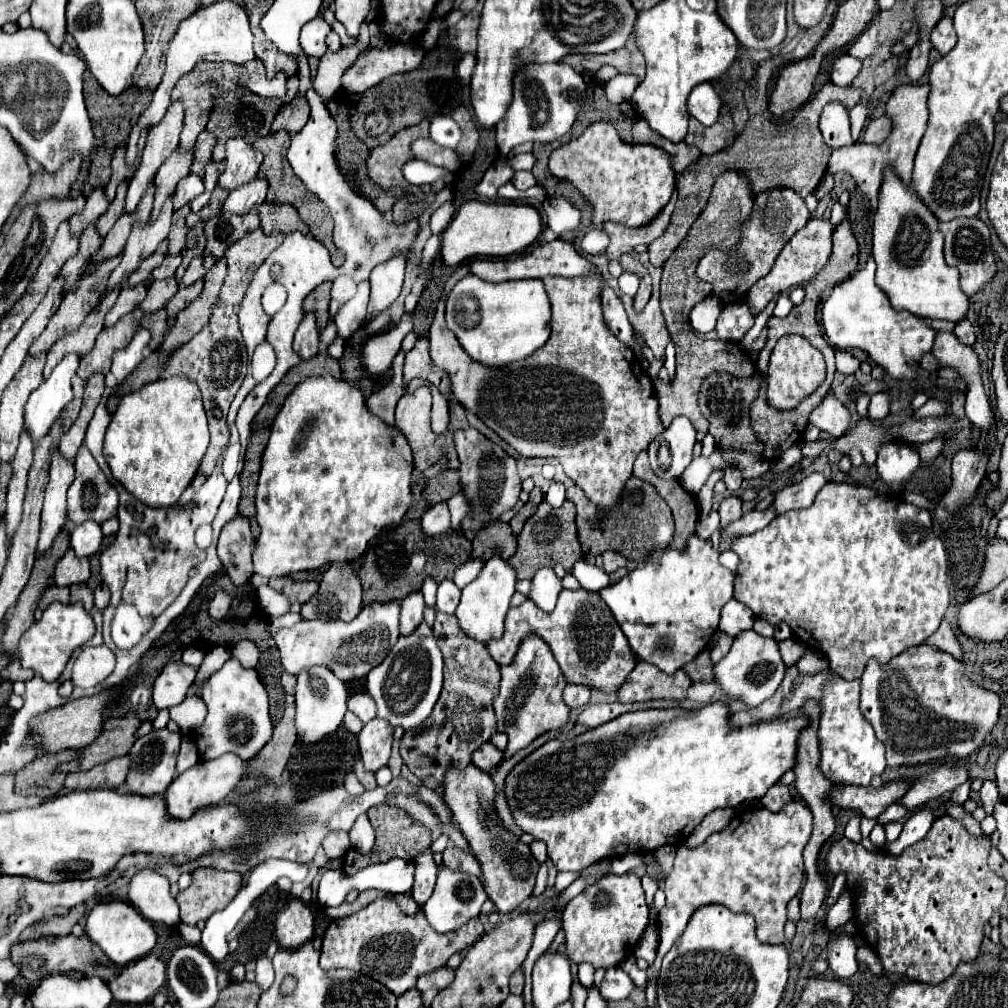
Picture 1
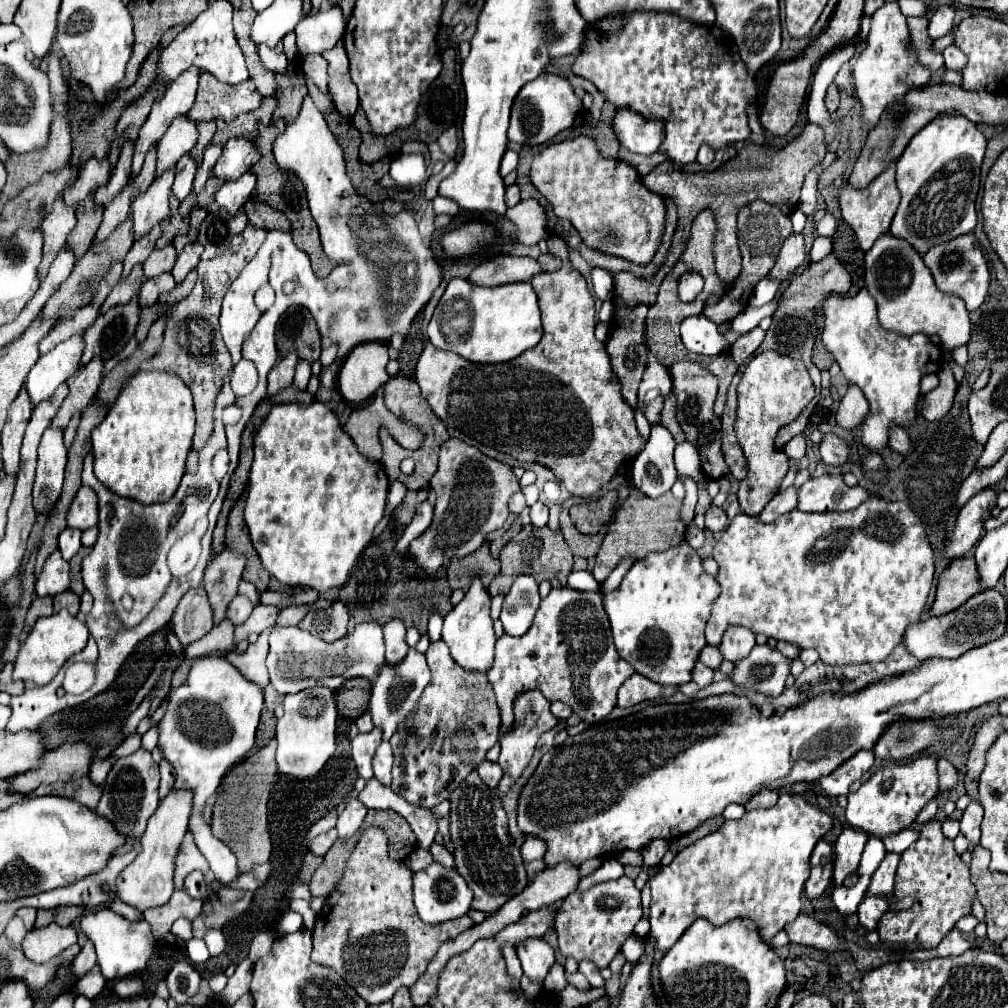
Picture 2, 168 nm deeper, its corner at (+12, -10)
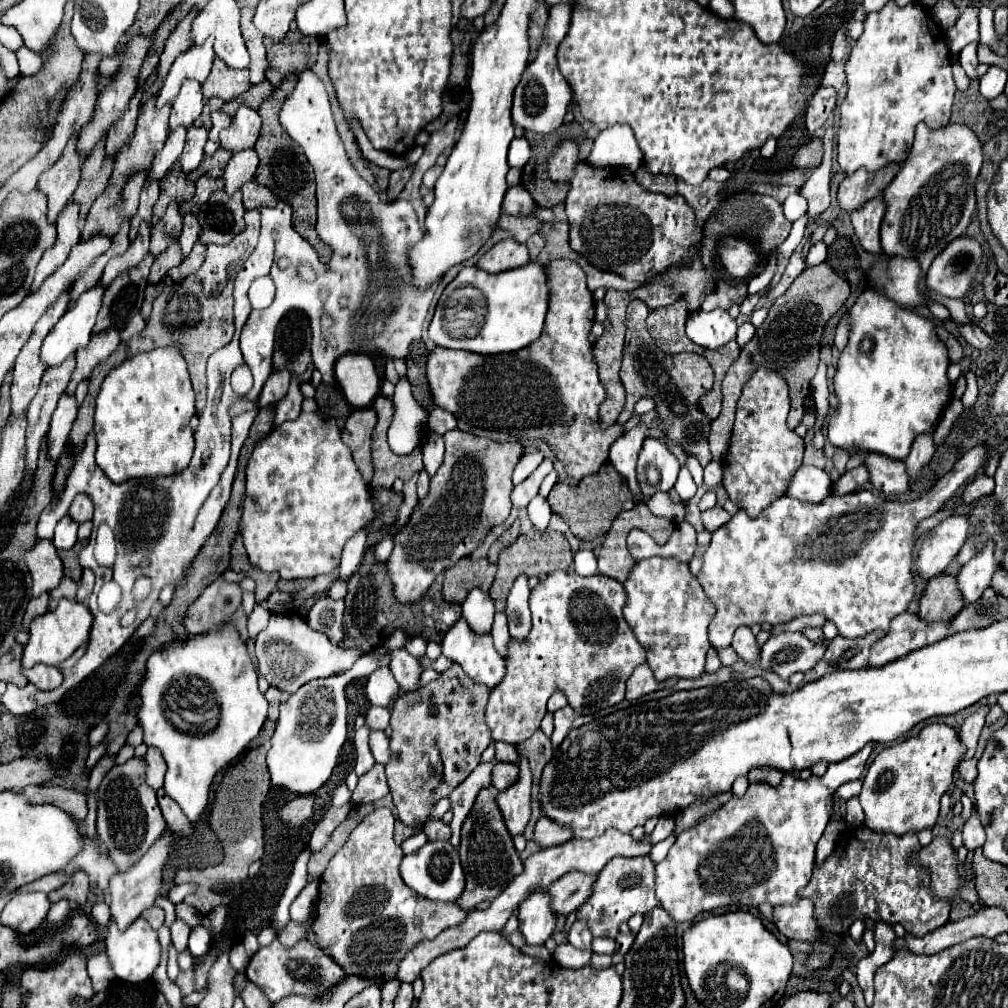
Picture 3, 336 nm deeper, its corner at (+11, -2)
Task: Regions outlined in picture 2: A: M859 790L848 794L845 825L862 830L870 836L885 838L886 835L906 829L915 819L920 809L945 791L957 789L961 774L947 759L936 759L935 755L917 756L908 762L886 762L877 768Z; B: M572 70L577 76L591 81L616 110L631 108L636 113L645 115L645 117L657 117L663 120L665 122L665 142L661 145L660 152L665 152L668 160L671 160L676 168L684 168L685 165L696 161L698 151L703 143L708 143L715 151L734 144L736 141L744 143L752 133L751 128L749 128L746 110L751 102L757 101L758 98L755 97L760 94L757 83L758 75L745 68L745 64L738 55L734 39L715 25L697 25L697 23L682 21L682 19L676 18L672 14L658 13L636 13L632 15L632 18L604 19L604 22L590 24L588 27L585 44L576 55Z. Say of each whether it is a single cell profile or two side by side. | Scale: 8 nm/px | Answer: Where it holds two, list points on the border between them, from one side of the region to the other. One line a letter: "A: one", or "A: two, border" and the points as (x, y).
A: two, border (937, 759), (935, 766), (938, 793)
B: one

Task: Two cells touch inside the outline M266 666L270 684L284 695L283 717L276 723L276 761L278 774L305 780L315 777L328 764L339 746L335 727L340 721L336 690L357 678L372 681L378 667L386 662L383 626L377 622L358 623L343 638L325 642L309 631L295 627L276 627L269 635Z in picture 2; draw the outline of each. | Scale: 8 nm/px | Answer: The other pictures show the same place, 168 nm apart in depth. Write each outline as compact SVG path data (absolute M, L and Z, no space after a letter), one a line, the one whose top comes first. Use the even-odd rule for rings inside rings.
M377 622L358 623L343 638L325 642L309 631L295 627L276 627L269 635L269 655L266 666L270 684L282 695L324 686L339 690L344 683L357 678L372 681L378 667L386 662L383 626Z
M318 686L284 695L283 717L276 723L278 774L289 775L296 780L311 779L322 772L324 765L335 754L339 746L338 741L335 742L335 727L337 719L340 721L335 692Z

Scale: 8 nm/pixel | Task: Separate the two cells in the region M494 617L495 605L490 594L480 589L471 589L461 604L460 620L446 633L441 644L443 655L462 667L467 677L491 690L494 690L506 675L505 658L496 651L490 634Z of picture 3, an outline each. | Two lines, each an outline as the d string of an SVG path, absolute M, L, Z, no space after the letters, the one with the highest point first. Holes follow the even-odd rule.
M471 589L461 604L461 618L476 635L491 632L495 617L495 605L490 594L480 589Z
M460 618L442 640L442 654L462 667L467 677L488 689L500 684L506 675L505 658L498 654L491 634L476 635Z

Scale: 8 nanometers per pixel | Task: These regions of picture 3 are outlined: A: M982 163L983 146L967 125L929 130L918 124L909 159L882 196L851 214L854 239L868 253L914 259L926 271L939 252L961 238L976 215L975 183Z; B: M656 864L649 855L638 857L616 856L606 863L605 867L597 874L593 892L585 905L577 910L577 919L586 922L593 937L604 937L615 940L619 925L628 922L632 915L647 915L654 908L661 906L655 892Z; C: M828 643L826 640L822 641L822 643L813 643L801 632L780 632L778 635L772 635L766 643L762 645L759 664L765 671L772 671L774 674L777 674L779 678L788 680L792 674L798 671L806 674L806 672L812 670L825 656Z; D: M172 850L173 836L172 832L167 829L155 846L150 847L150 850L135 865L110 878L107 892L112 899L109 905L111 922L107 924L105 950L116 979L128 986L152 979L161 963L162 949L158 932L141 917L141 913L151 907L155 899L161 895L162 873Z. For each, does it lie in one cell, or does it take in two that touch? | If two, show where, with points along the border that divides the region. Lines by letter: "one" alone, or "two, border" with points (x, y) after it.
A: two, border (881, 196), (885, 207), (879, 226), (879, 241), (882, 253)
B: one
C: one
D: two, border (140, 917), (138, 916), (124, 929), (119, 929), (111, 922)

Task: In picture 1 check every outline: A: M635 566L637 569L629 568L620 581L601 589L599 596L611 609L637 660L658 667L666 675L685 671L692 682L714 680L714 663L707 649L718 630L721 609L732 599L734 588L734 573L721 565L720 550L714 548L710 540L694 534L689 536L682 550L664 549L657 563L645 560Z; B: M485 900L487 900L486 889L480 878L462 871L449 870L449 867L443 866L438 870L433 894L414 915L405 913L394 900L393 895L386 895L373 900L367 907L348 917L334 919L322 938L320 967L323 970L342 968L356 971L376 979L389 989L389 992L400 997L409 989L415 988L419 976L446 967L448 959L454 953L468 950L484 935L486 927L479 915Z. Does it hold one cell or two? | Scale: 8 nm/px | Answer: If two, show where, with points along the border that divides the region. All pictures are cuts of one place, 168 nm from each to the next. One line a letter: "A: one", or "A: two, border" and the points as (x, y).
A: two, border (707, 650), (699, 652), (682, 669)
B: two, border (422, 907), (425, 919), (441, 933), (452, 931), (467, 920), (478, 916)

